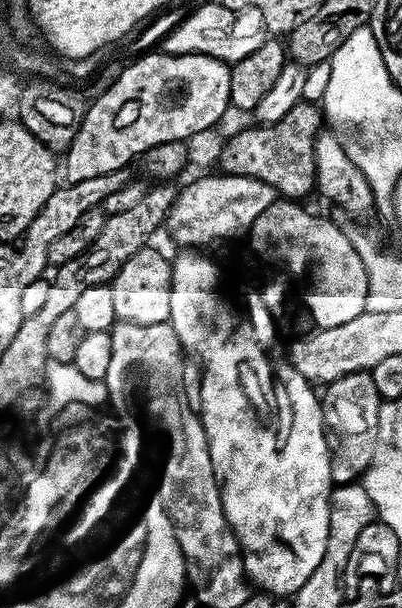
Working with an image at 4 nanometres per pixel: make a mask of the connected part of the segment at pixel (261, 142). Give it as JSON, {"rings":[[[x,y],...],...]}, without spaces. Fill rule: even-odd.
{"rings":[[[302,101],[283,117],[283,121],[250,125],[224,140],[217,163],[227,175],[251,177],[271,185],[289,201],[301,201],[304,195],[314,194],[317,186],[315,173],[315,141],[323,127],[323,115],[316,102]]]}

